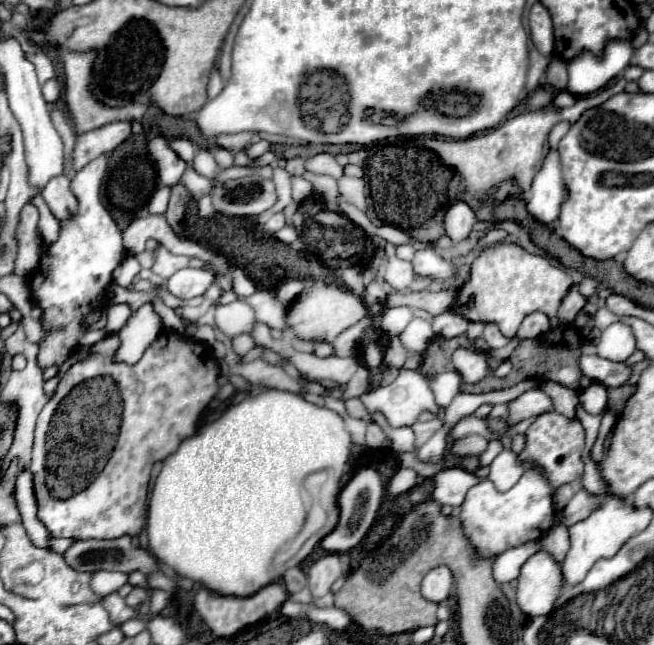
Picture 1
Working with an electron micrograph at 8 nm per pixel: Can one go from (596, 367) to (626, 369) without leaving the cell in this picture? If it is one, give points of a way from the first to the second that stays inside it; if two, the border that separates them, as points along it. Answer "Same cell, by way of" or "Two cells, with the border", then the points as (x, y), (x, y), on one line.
Same cell, by way of (611, 367)

